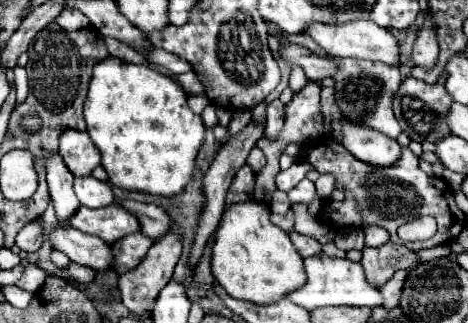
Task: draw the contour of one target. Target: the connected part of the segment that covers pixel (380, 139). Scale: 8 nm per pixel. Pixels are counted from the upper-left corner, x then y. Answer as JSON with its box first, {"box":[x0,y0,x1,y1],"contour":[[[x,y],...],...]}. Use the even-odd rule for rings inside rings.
{"box":[343,123,401,167],"contour":[[[343,123],[343,145],[355,159],[373,167],[391,167],[401,155],[401,147],[395,139],[367,131],[367,127],[355,127],[353,123]]]}

